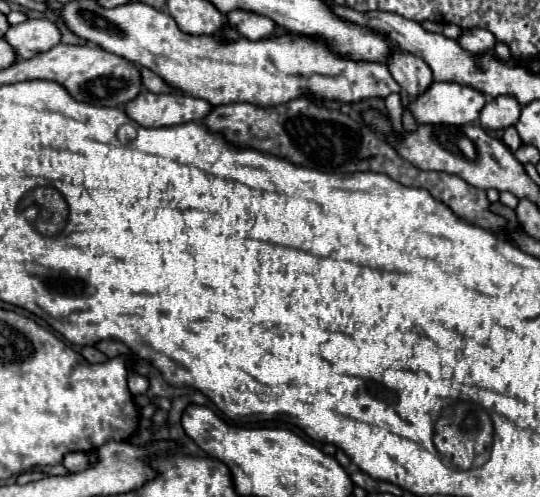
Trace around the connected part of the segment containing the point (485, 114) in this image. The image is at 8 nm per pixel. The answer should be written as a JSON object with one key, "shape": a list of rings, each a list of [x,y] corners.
{"shape":[[[496,96],[490,100],[480,114],[480,126],[484,130],[500,130],[516,124],[520,118],[520,104],[512,100],[512,96]]]}

